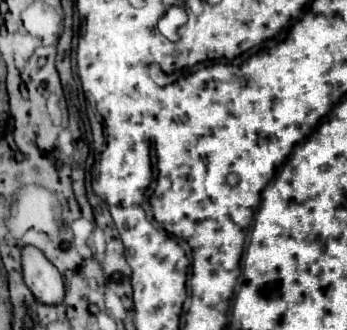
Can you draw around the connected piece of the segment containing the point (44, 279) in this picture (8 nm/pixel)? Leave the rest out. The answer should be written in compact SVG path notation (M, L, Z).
M34 246L22 250L24 282L40 304L56 306L64 300L64 280L56 266Z

